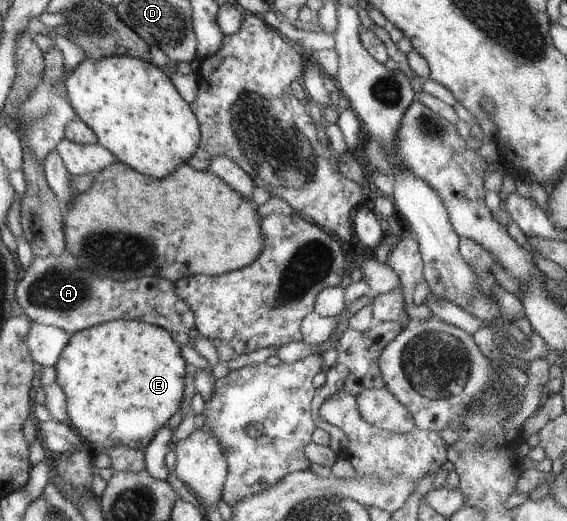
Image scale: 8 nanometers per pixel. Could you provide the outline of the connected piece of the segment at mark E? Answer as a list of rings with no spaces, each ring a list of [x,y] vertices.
[[[113,320],[96,325],[80,332],[72,334],[69,343],[62,349],[61,355],[54,365],[56,370],[56,382],[65,392],[66,408],[70,421],[70,425],[78,432],[84,441],[88,441],[90,445],[97,449],[105,451],[109,447],[125,446],[134,450],[144,451],[145,447],[155,437],[155,434],[165,426],[177,413],[177,409],[183,401],[183,389],[185,389],[185,359],[181,356],[181,346],[177,345],[175,339],[166,329],[137,320]]]

